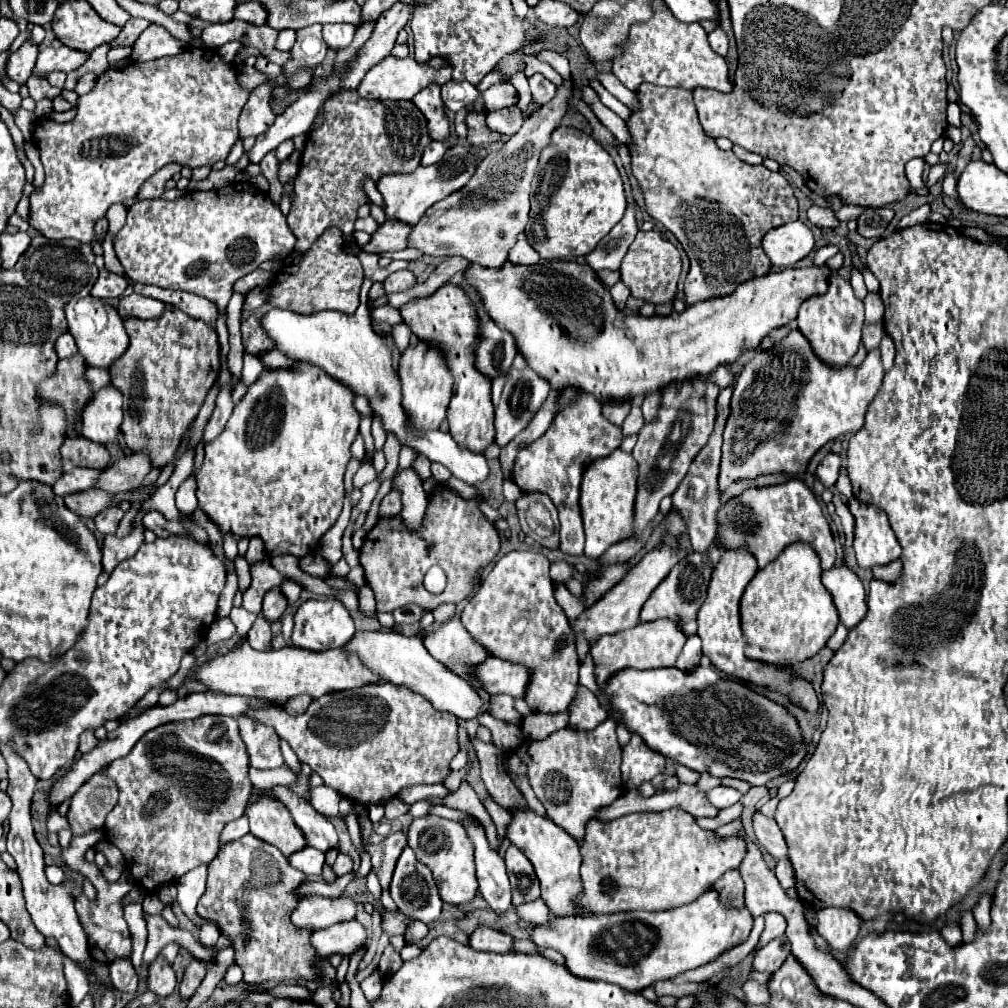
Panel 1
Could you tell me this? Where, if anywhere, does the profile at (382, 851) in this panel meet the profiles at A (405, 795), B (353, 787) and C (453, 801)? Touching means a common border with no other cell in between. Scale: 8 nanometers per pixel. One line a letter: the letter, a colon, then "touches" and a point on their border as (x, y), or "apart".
A: apart
B: apart
C: apart

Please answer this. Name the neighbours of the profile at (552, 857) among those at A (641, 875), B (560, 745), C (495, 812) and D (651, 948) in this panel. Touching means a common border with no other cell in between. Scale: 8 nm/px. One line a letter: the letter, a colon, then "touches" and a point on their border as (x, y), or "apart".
A: touches (581, 878)
B: touches (563, 829)
C: touches (509, 824)
D: touches (565, 916)

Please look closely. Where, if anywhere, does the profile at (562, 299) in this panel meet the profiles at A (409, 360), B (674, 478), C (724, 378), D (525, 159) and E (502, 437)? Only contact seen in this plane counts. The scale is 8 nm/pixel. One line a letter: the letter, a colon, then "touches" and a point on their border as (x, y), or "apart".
A: apart
B: touches (685, 380)
C: touches (716, 368)
D: touches (488, 266)
E: touches (540, 375)

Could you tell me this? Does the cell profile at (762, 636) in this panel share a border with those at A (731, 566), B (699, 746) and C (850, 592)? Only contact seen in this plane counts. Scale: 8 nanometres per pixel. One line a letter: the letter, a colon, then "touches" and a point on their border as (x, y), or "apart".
A: touches (742, 631)
B: apart
C: touches (830, 595)

